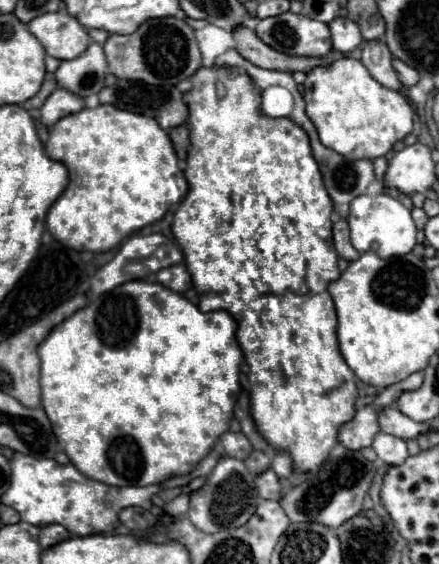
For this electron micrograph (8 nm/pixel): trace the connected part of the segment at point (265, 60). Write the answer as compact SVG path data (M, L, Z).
M237 27L233 31L233 37L237 39L239 47L237 51L251 61L257 67L263 69L279 69L279 71L303 71L309 73L309 69L317 65L329 65L325 59L319 57L289 57L285 53L277 53L269 45L265 45L251 29L247 27Z

